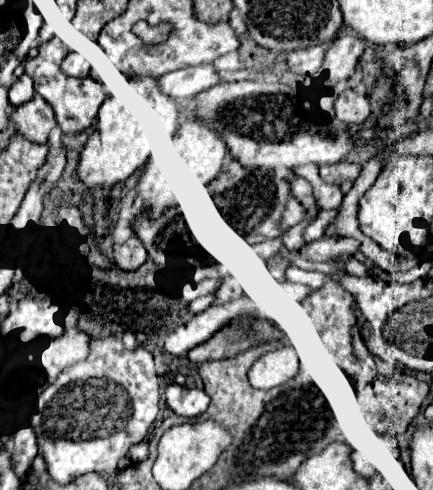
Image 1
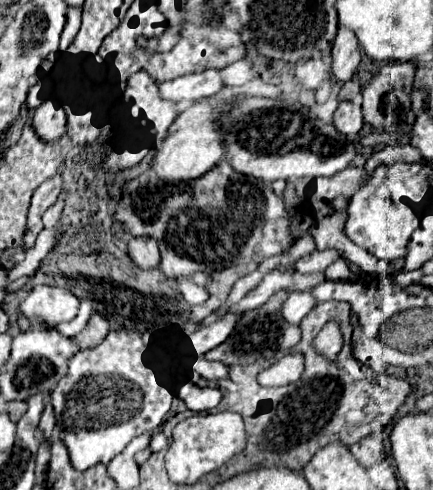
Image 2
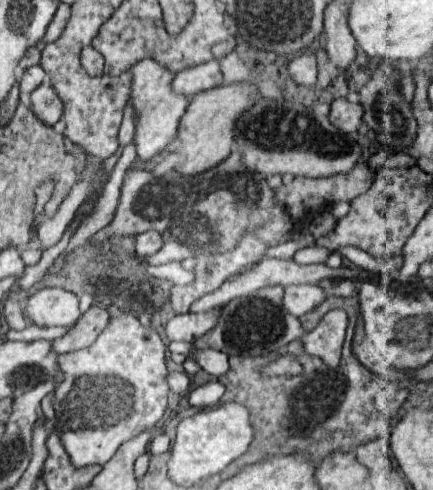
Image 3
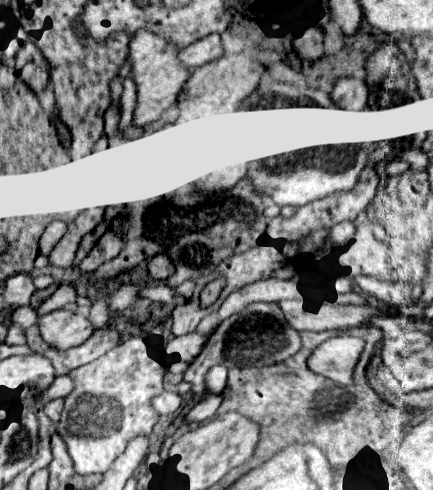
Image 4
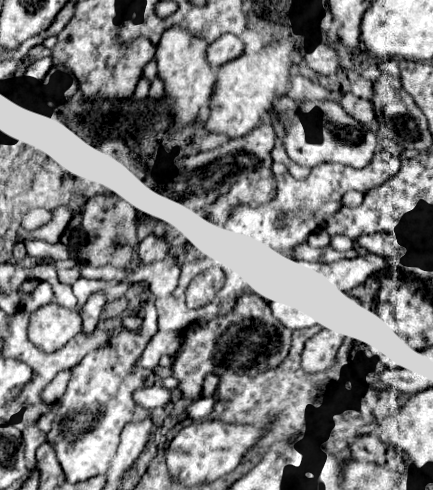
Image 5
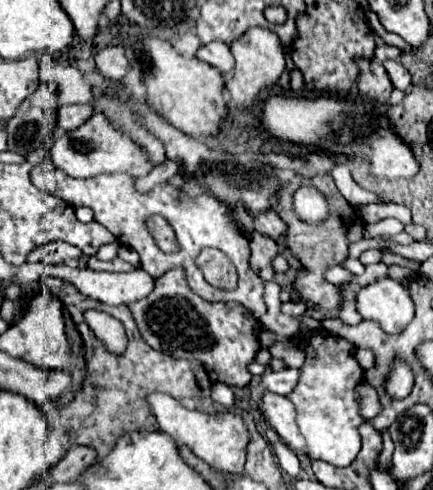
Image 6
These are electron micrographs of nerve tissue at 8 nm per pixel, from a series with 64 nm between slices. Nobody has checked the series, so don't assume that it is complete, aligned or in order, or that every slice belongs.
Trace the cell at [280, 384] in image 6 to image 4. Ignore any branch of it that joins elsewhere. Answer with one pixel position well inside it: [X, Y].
[167, 403]

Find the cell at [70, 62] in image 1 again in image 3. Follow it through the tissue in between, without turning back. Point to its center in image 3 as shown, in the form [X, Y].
[94, 63]

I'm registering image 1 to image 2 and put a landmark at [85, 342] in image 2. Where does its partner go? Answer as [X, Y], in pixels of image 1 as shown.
[70, 350]

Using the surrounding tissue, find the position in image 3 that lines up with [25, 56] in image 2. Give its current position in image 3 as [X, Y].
[10, 47]

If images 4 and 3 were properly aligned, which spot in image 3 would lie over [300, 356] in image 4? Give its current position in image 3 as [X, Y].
[296, 344]

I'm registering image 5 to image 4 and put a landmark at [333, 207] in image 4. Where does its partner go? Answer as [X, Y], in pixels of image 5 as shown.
[342, 175]

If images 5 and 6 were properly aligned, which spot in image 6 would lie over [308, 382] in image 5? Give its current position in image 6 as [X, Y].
[125, 371]

